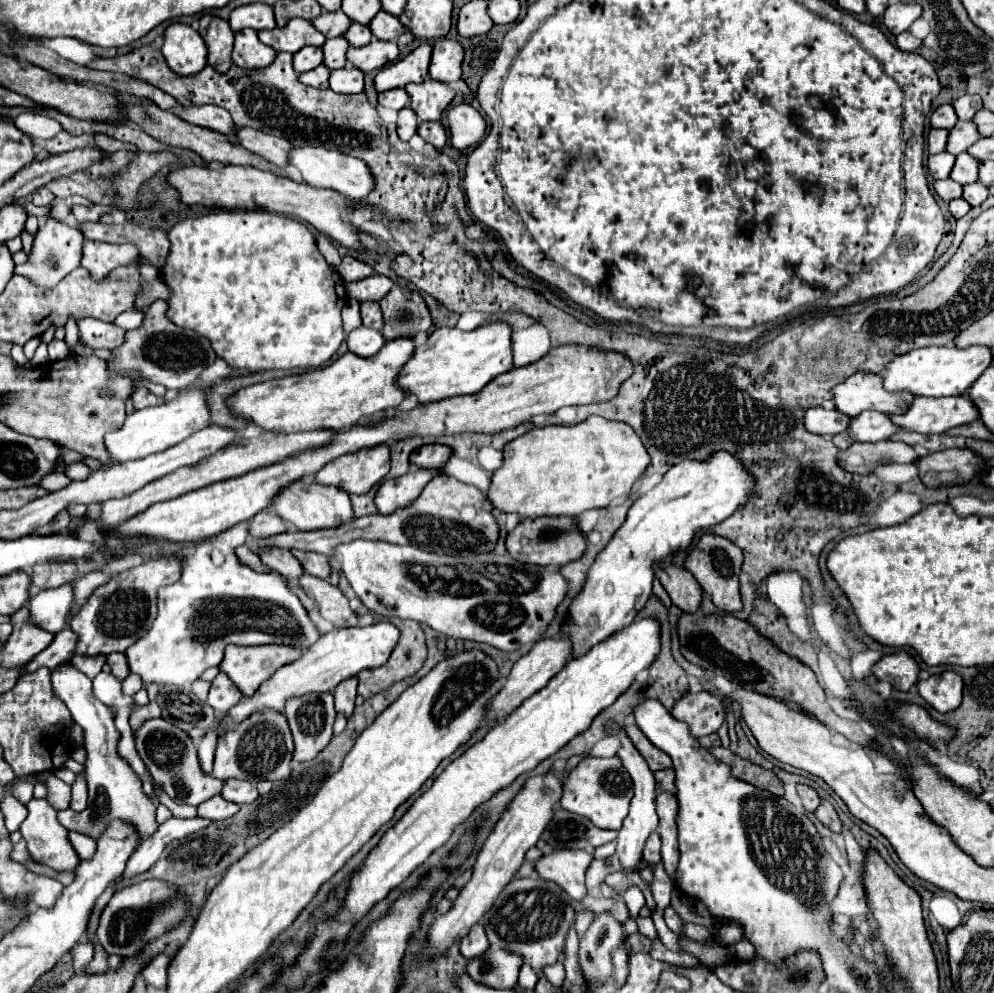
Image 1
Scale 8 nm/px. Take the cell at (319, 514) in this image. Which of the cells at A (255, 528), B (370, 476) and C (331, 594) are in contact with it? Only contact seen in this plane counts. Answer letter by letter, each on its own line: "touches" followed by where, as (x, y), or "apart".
A: touches (283, 519)
B: touches (330, 485)
C: apart

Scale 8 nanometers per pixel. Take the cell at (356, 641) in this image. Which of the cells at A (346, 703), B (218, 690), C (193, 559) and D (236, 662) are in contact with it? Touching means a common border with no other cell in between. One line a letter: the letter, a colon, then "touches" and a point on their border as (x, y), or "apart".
A: touches (343, 681)
B: touches (228, 708)
C: touches (312, 644)
D: touches (273, 674)

